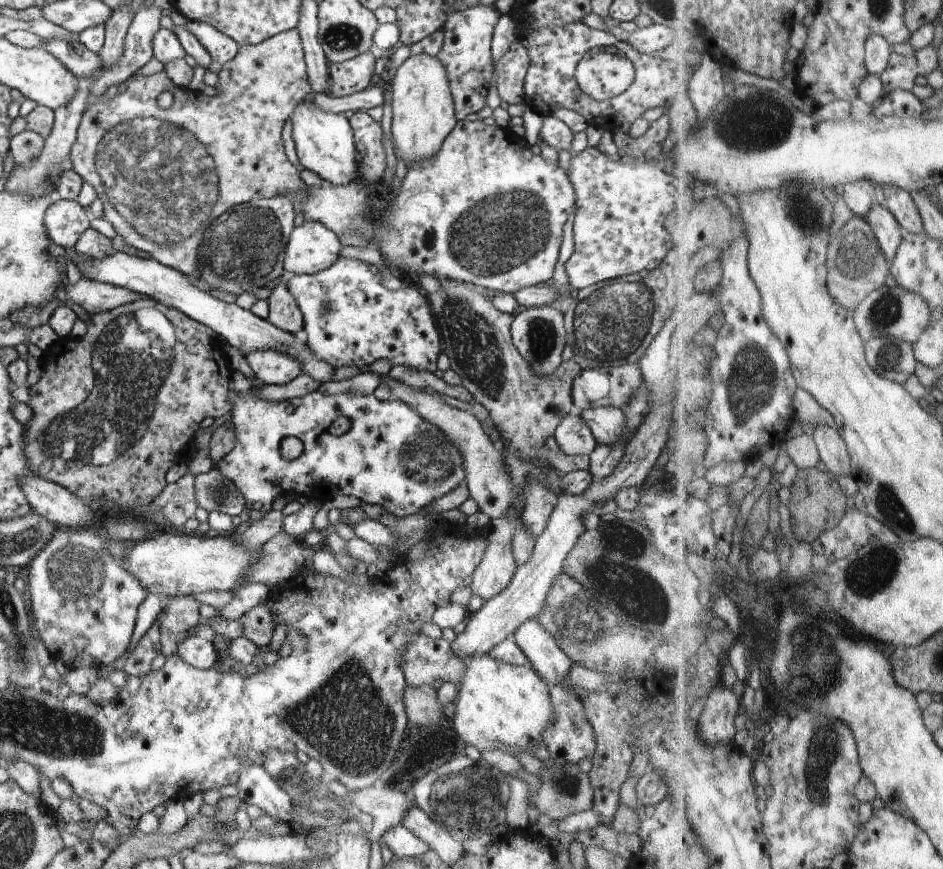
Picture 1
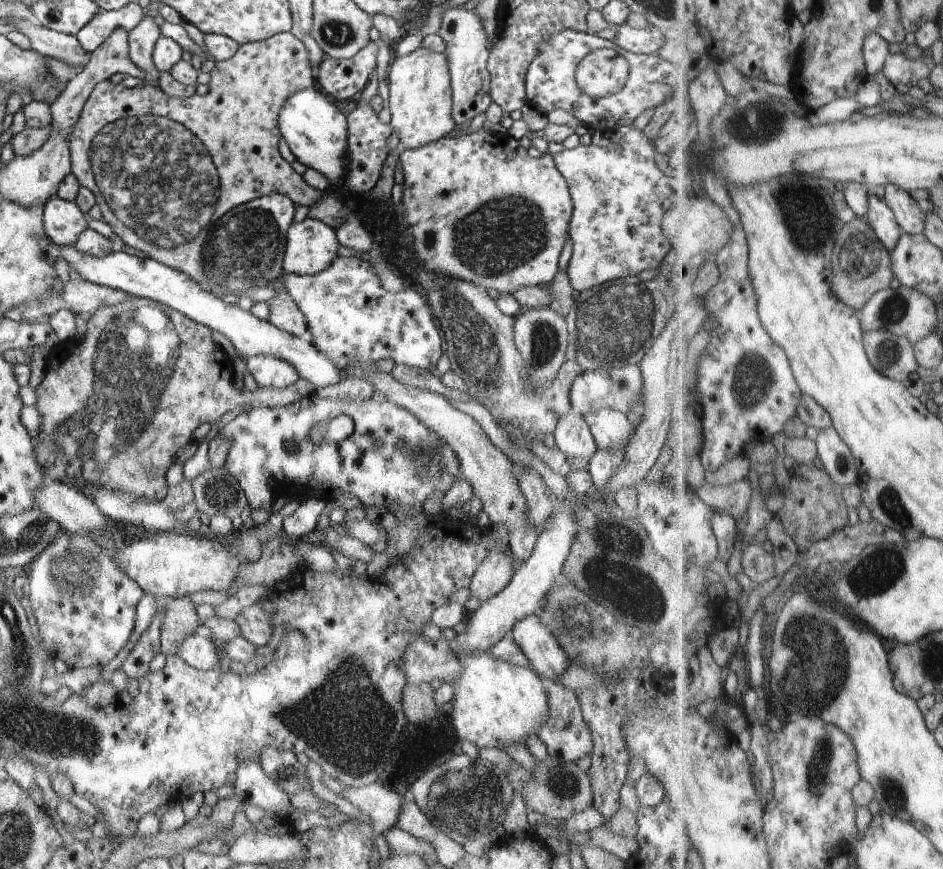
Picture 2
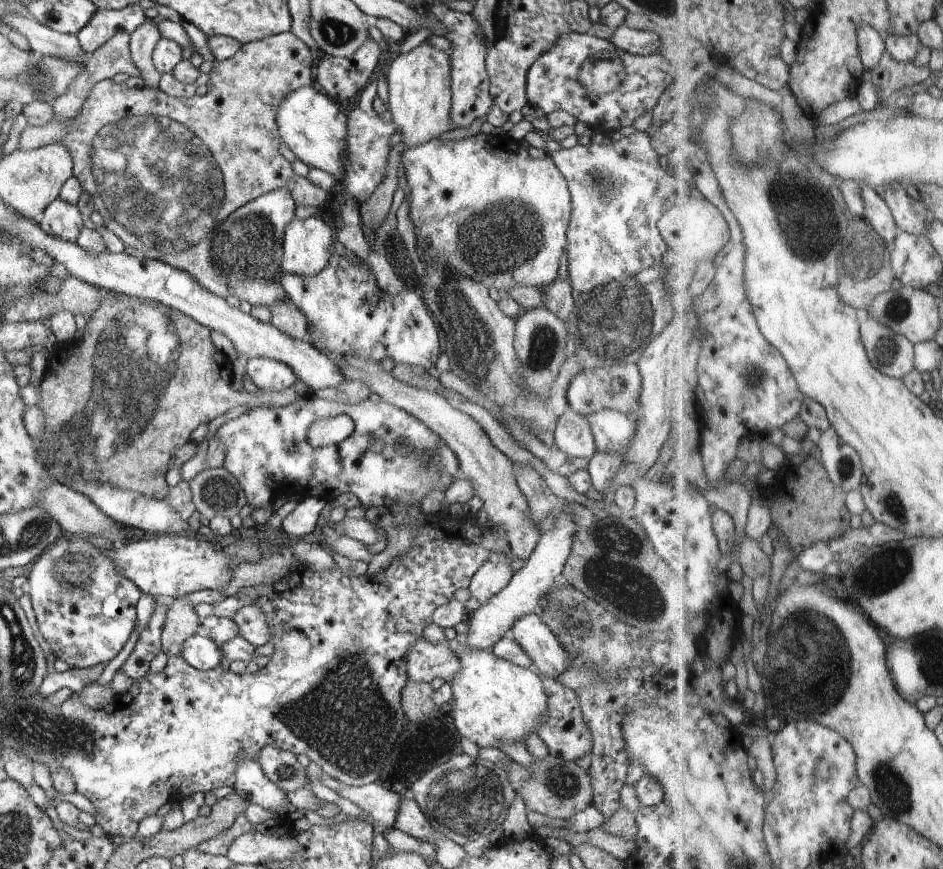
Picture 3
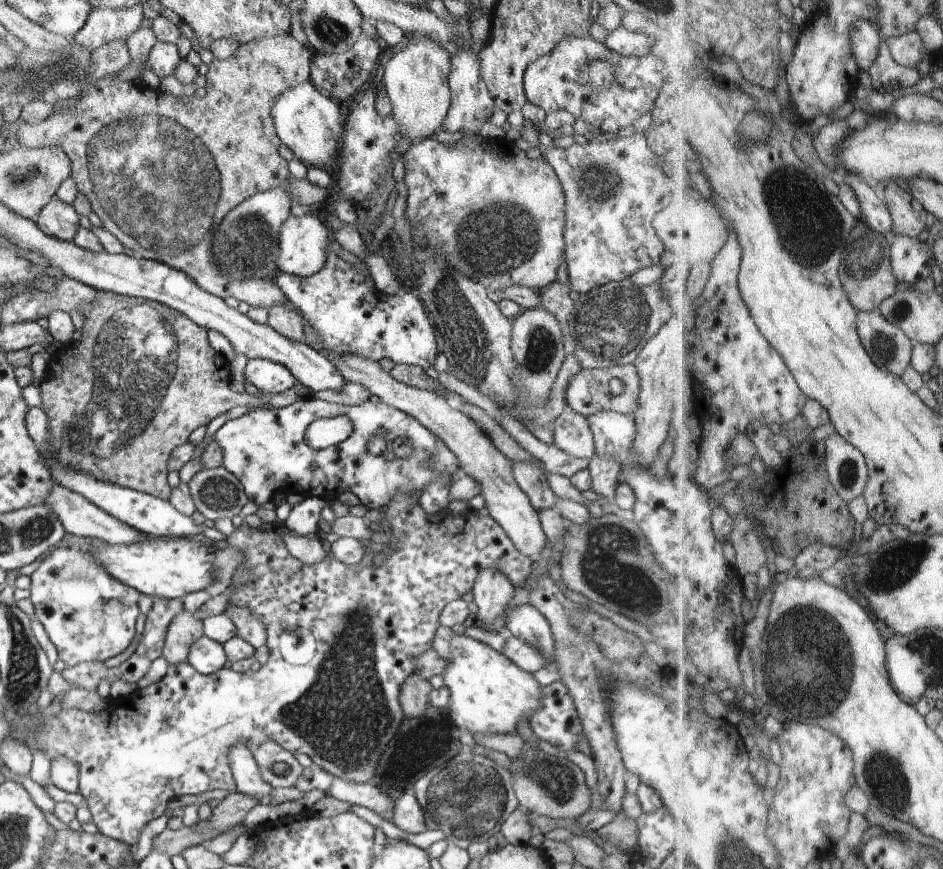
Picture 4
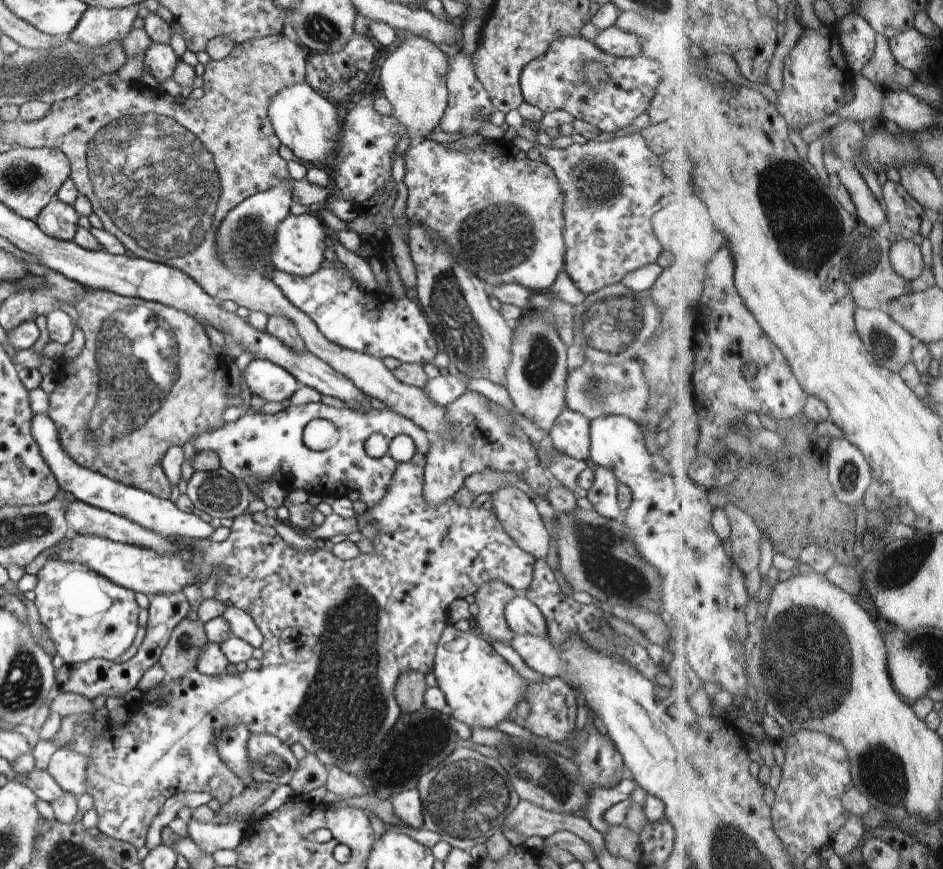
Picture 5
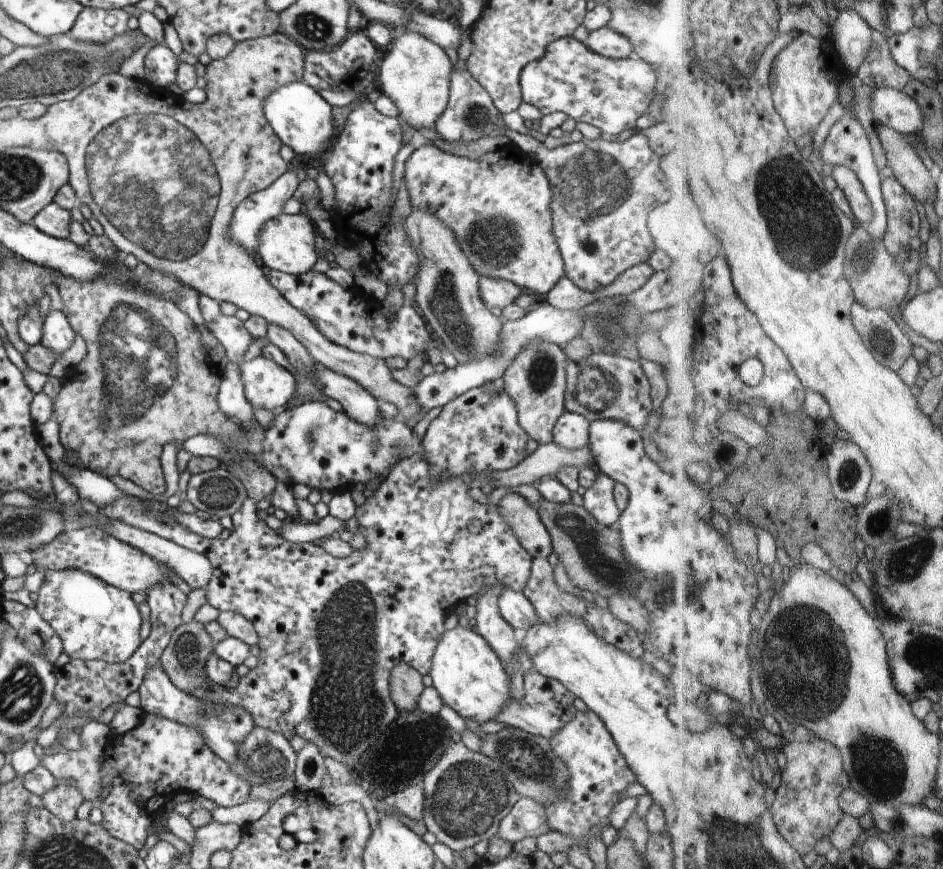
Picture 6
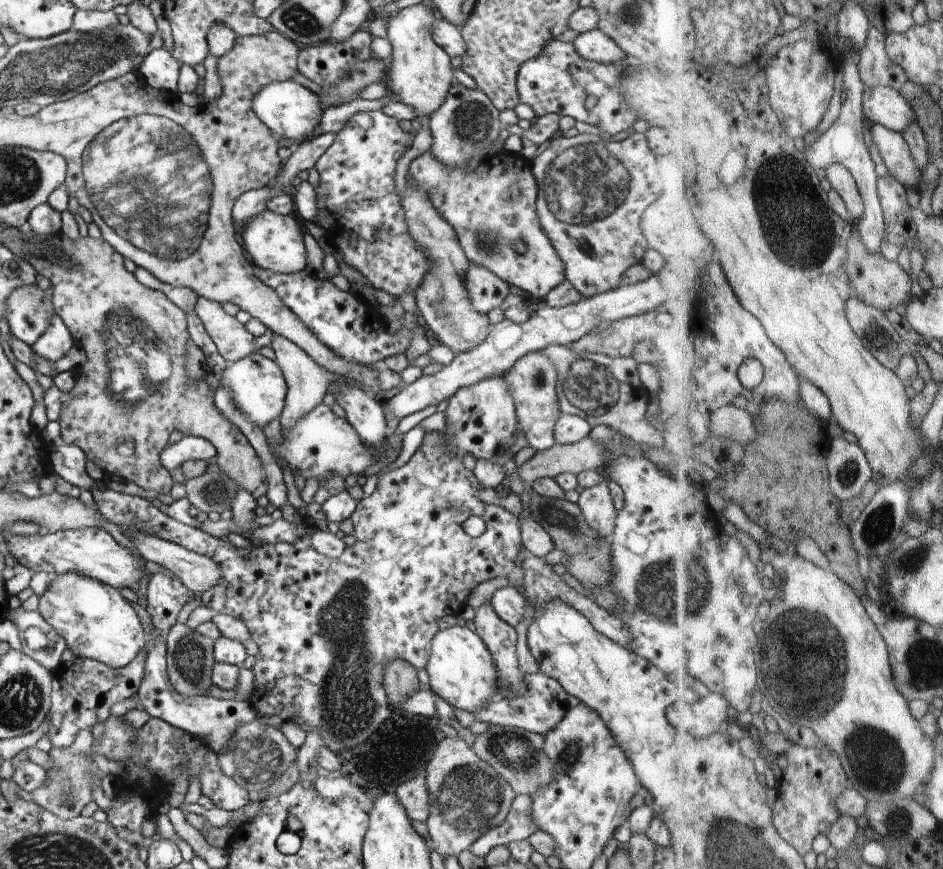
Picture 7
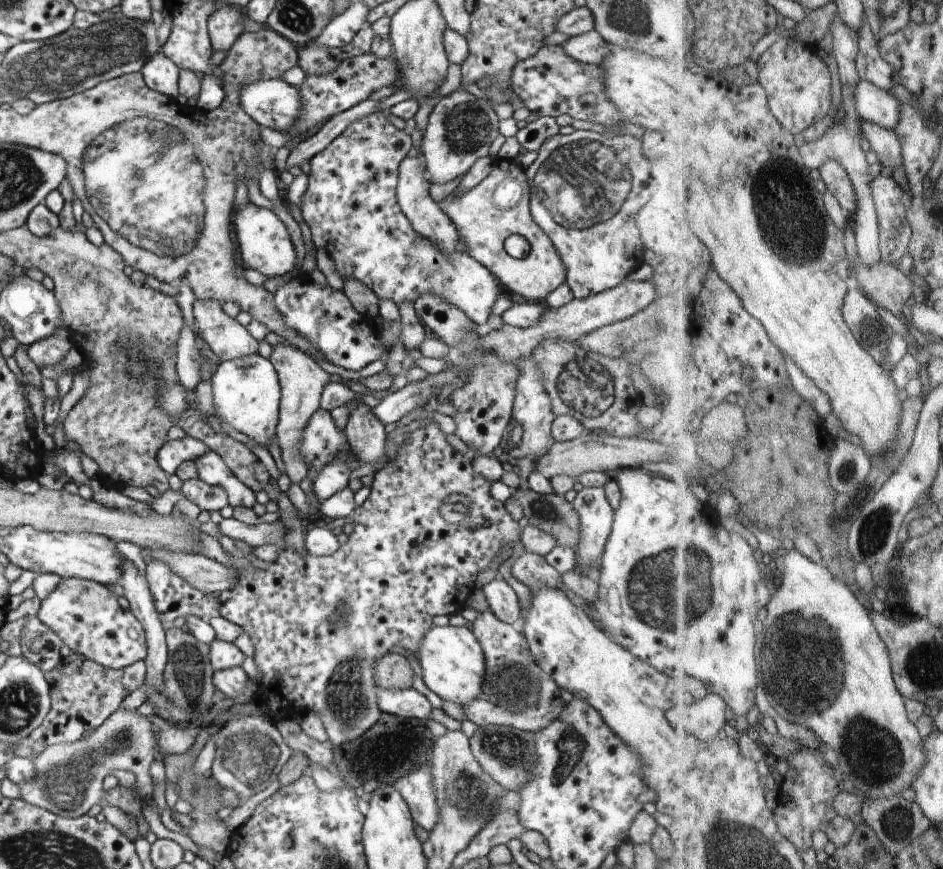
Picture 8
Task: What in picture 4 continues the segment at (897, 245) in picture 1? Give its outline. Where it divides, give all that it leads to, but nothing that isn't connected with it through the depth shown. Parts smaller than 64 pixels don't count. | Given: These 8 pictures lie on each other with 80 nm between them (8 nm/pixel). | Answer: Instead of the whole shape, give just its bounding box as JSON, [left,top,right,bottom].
[844,173,895,235]

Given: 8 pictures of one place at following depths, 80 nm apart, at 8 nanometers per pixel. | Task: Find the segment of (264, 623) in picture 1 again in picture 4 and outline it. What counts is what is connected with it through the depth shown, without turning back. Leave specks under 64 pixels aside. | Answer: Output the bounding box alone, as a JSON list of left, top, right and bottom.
[225,606,267,649]

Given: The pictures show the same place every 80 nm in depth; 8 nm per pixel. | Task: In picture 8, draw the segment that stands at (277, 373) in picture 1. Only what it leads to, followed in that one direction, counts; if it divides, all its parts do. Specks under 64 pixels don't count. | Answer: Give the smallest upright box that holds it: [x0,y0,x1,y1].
[211,353,280,450]

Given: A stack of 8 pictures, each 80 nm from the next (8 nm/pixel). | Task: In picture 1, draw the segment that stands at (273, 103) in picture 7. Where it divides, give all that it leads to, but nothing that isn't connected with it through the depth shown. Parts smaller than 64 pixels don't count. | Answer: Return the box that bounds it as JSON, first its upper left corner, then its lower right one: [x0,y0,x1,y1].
[288,100,358,185]

